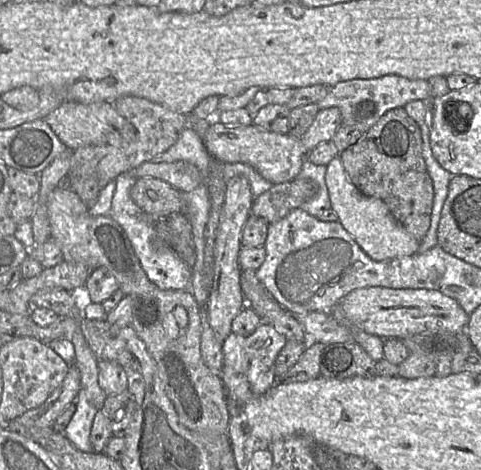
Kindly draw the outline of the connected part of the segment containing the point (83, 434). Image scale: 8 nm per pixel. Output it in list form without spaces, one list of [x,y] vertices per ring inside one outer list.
[[[83,387],[79,390],[74,403],[76,411],[63,433],[77,449],[83,452],[92,452],[90,432],[99,408],[90,402]]]

